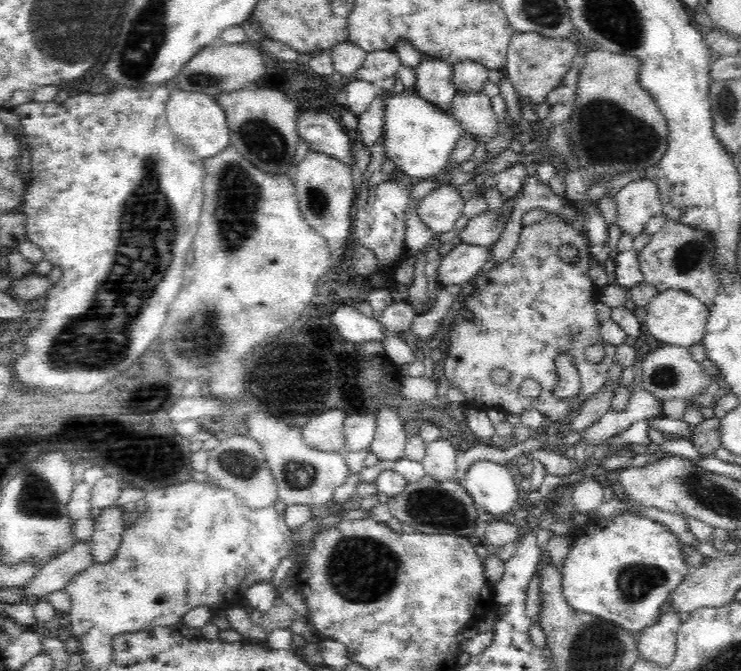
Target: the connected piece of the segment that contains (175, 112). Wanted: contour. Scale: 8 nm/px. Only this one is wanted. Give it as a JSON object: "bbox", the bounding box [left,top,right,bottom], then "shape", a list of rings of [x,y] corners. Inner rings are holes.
{"bbox":[166,91,230,159],"shape":[[[173,91],[166,104],[168,124],[174,134],[192,147],[201,159],[216,156],[230,144],[230,127],[226,123],[226,113],[214,97],[201,92]]]}

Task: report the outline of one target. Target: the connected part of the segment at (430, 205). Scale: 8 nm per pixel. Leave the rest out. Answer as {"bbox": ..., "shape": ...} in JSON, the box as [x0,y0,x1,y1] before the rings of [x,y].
{"bbox":[417,184,465,233],"shape":[[[440,184],[419,201],[417,211],[422,223],[433,233],[448,233],[463,216],[465,205],[462,194],[454,184]]]}

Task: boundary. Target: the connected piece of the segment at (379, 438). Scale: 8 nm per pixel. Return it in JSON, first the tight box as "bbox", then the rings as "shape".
{"bbox":[370,405,406,461],"shape":[[[388,405],[381,406],[377,418],[375,438],[370,444],[370,453],[379,456],[381,461],[398,461],[404,458],[406,430],[404,419]]]}

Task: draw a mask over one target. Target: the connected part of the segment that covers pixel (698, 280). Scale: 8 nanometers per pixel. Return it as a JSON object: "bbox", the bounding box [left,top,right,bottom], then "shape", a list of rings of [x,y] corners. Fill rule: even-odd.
{"bbox":[639,219,720,310],"shape":[[[668,219],[660,232],[651,236],[648,245],[639,252],[639,266],[643,281],[654,286],[658,292],[670,288],[683,290],[699,298],[710,310],[720,290],[720,281],[716,279],[715,255],[716,244],[711,234]]]}

